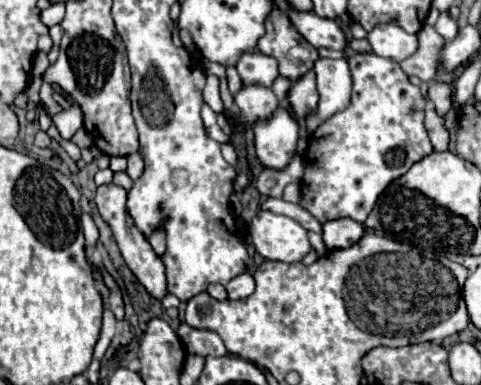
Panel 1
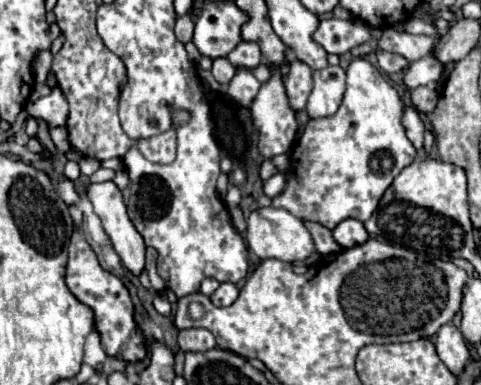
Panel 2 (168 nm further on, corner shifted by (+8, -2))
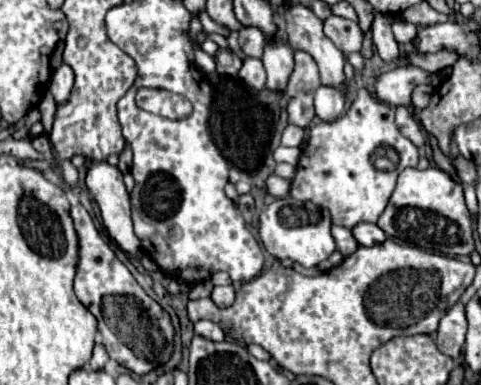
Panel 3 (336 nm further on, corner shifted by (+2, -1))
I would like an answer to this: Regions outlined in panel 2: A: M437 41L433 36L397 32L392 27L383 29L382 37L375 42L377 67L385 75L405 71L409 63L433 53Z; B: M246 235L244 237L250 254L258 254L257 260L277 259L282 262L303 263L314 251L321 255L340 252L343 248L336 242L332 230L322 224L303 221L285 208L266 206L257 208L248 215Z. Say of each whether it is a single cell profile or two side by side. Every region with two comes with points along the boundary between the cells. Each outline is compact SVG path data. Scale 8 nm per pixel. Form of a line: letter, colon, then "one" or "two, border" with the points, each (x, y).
A: two, border (375, 46), (399, 53), (408, 63)
B: two, border (305, 221), (304, 225), (313, 240), (316, 250)

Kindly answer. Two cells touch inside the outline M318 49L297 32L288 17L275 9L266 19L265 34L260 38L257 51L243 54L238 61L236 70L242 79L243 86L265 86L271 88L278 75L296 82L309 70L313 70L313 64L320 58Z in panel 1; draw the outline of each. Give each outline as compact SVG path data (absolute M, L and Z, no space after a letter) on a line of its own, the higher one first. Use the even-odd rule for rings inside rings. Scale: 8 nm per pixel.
M275 9L266 19L265 34L260 38L257 51L276 58L279 75L296 82L320 58L318 49L297 32L288 17Z
M260 51L243 54L235 67L242 79L243 86L271 88L279 75L276 58L261 54Z

